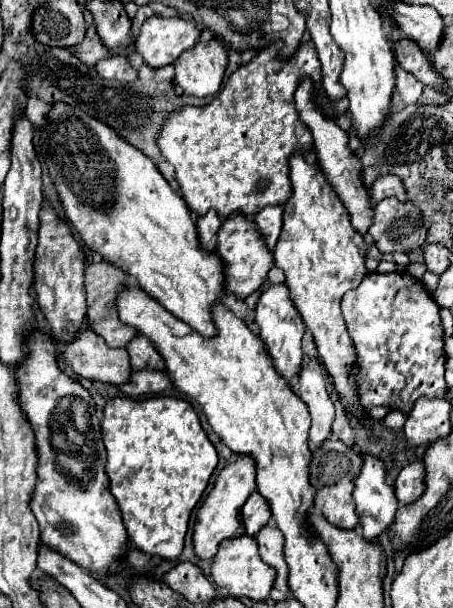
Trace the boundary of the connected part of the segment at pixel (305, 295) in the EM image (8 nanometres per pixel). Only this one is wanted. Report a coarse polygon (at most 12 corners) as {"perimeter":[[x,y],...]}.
{"perimeter":[[290,158],[274,248],[290,300],[362,426],[340,300],[368,246],[318,166]]}

